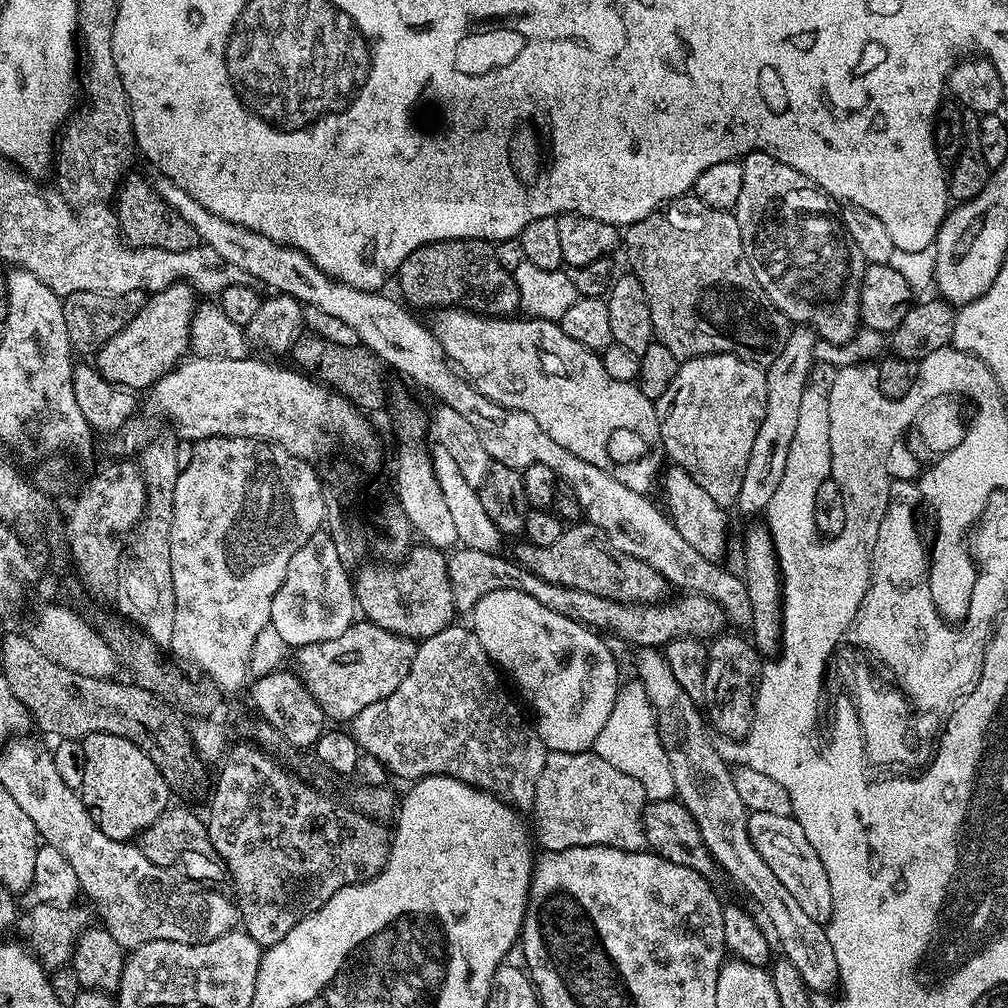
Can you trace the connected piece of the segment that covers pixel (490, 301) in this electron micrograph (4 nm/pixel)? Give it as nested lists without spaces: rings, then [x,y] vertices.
[[[439,240],[424,244],[404,259],[398,273],[399,280],[399,295],[413,309],[458,307],[482,316],[508,318],[520,308],[513,273],[502,268],[495,257],[493,245],[487,240]]]

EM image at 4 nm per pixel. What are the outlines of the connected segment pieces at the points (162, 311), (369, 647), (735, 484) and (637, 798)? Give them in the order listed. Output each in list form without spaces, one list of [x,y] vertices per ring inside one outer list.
[[[179,282],[161,292],[151,293],[125,328],[118,330],[114,338],[96,349],[94,367],[100,371],[102,378],[115,384],[133,390],[151,389],[160,377],[172,371],[185,359],[190,348],[188,339],[192,316],[197,307],[197,293],[185,283]]]
[[[357,619],[338,638],[330,638],[330,642],[314,642],[310,646],[295,649],[296,665],[294,671],[298,679],[303,682],[306,690],[318,702],[329,721],[344,720],[351,722],[353,718],[371,706],[374,702],[381,702],[388,694],[393,694],[398,684],[411,669],[411,660],[415,656],[417,641],[407,640],[404,636],[395,636],[393,632],[382,630],[382,626],[371,624],[370,621]]]
[[[725,352],[695,356],[681,363],[666,394],[654,402],[660,443],[667,459],[669,456],[673,465],[685,468],[694,482],[726,510],[740,499],[746,461],[766,414],[764,373],[761,365],[747,364]]]
[[[595,751],[548,752],[545,766],[536,782],[530,815],[536,819],[534,840],[544,852],[570,850],[574,846],[610,846],[627,852],[642,852],[646,848],[646,834],[640,821],[644,815],[646,797],[642,786],[622,770],[614,770],[610,762],[602,762]]]

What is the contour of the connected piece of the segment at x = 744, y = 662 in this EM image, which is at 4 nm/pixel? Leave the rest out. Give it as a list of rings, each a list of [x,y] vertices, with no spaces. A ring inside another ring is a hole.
[[[721,634],[707,645],[706,694],[702,708],[706,713],[707,723],[715,731],[717,728],[721,737],[741,741],[754,722],[756,687],[760,685],[762,656],[751,639],[743,640],[740,636],[728,635]]]

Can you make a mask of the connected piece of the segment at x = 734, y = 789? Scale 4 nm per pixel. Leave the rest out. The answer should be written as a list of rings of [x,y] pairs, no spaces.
[[[640,648],[637,653],[638,682],[646,690],[656,711],[656,731],[660,733],[660,741],[674,778],[675,799],[684,804],[686,810],[690,810],[694,822],[698,822],[704,844],[720,865],[721,871],[764,911],[763,919],[766,924],[768,919],[767,927],[779,951],[780,948],[784,951],[781,952],[783,959],[789,960],[794,970],[802,974],[804,985],[813,993],[828,992],[832,987],[835,989],[840,971],[825,925],[814,922],[814,918],[802,910],[794,894],[782,886],[774,870],[762,862],[762,854],[754,850],[754,842],[750,842],[748,837],[748,807],[742,798],[738,798],[738,786],[734,786],[728,761],[720,757],[719,747],[715,743],[712,745],[708,737],[710,728],[697,701],[691,700],[686,690],[678,686],[660,648]]]

